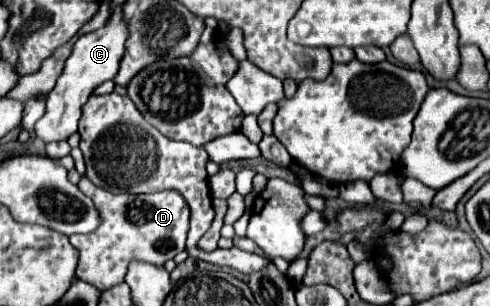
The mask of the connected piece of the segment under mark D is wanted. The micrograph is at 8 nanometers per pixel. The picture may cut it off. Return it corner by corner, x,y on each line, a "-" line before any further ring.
86,176
80,178
78,188
94,200
102,224
90,234
70,236
70,244
80,252
76,276
100,290
120,284
126,276
130,260
144,260
162,266
186,248
186,232
190,210
186,200
176,190
156,194
112,194
96,188

